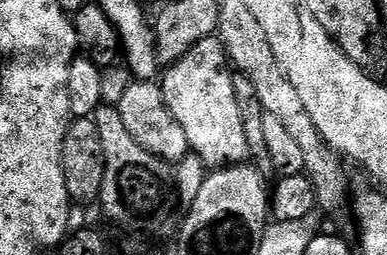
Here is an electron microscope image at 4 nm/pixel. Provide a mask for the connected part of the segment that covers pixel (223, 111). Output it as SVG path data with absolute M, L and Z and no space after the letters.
M216 36L200 40L170 70L161 75L160 85L164 100L176 116L176 124L184 128L191 151L207 168L225 168L247 161L250 149L248 136L244 136L243 120L239 105L236 104L235 89L232 86L231 63L226 57L226 49Z

